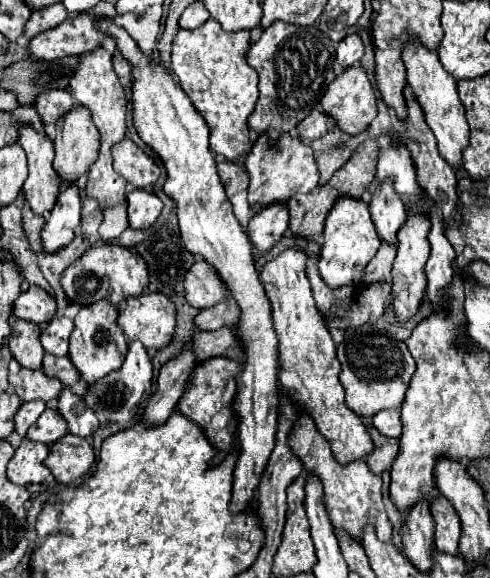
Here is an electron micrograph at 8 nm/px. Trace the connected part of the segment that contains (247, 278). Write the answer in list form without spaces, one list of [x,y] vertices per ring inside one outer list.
[[[101,18],[97,28],[105,34],[111,34],[117,40],[117,48],[119,52],[131,62],[133,70],[133,122],[137,126],[139,136],[143,138],[145,144],[149,144],[165,162],[167,168],[167,182],[163,186],[163,190],[175,200],[177,204],[177,216],[179,216],[179,230],[181,230],[181,238],[185,242],[185,248],[193,254],[201,254],[217,272],[219,276],[225,280],[229,292],[237,298],[239,306],[241,306],[241,318],[237,324],[237,334],[247,350],[247,360],[245,360],[245,368],[239,374],[239,388],[237,388],[237,396],[235,396],[235,412],[239,416],[239,428],[237,428],[237,440],[239,440],[239,458],[237,458],[237,466],[235,466],[235,478],[233,478],[233,500],[231,500],[231,510],[233,512],[241,512],[249,506],[249,502],[255,496],[261,472],[265,470],[265,464],[275,448],[275,434],[277,434],[277,406],[279,406],[279,382],[277,382],[277,368],[279,368],[279,360],[277,360],[277,336],[275,336],[275,328],[271,322],[271,304],[267,302],[263,284],[259,280],[259,274],[255,270],[255,262],[253,262],[253,250],[249,244],[247,234],[243,232],[243,228],[239,226],[233,210],[231,210],[231,202],[225,194],[225,188],[219,180],[217,174],[217,166],[215,166],[215,158],[211,154],[209,148],[209,128],[205,124],[205,120],[197,114],[197,110],[193,108],[189,96],[179,88],[179,84],[175,82],[173,74],[163,68],[159,62],[155,62],[153,58],[147,58],[139,46],[135,44],[135,40],[123,30],[119,28],[115,22],[111,22],[111,18]]]

